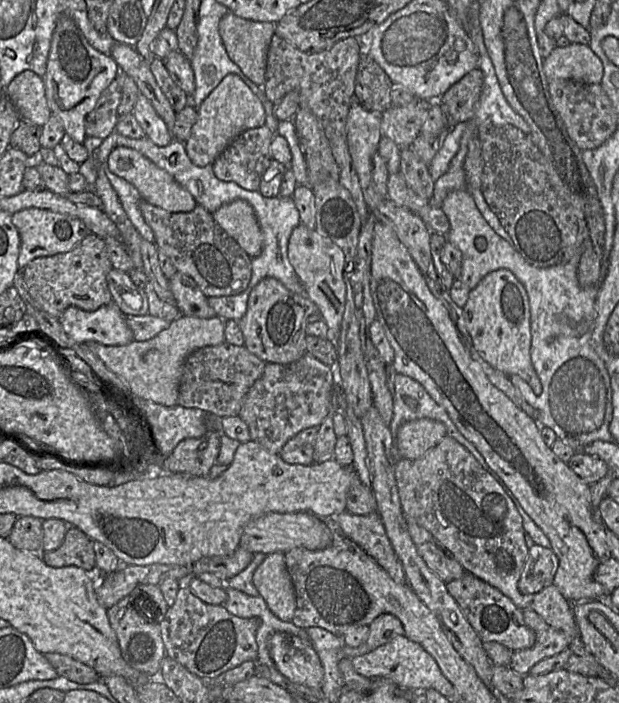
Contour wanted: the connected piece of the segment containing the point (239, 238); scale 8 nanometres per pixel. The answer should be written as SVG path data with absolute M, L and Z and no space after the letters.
M242 199L223 204L212 213L215 222L250 258L259 256L263 250L264 237L253 207Z

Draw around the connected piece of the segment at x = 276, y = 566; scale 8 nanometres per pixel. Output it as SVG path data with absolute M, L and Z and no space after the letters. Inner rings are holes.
M273 552L255 570L252 582L259 595L265 600L272 613L282 621L291 621L296 609L295 590L282 552Z

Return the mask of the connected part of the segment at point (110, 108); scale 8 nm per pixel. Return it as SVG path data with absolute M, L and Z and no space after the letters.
M118 75L100 95L94 109L86 116L86 136L105 139L115 131L117 108L122 97L123 75Z

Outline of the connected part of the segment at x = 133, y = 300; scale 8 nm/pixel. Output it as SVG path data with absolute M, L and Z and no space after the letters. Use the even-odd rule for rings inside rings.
M112 268L107 274L112 301L127 316L148 314L148 299L144 289L137 287L126 272Z

